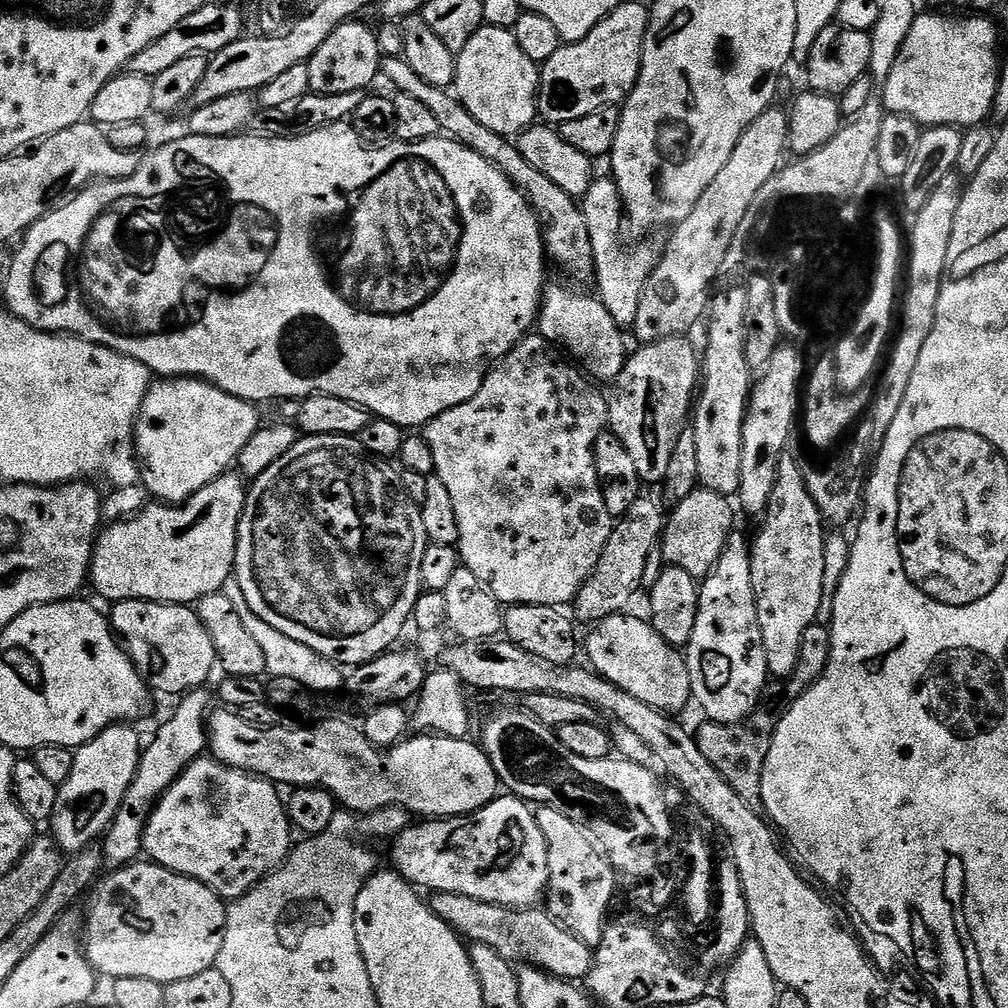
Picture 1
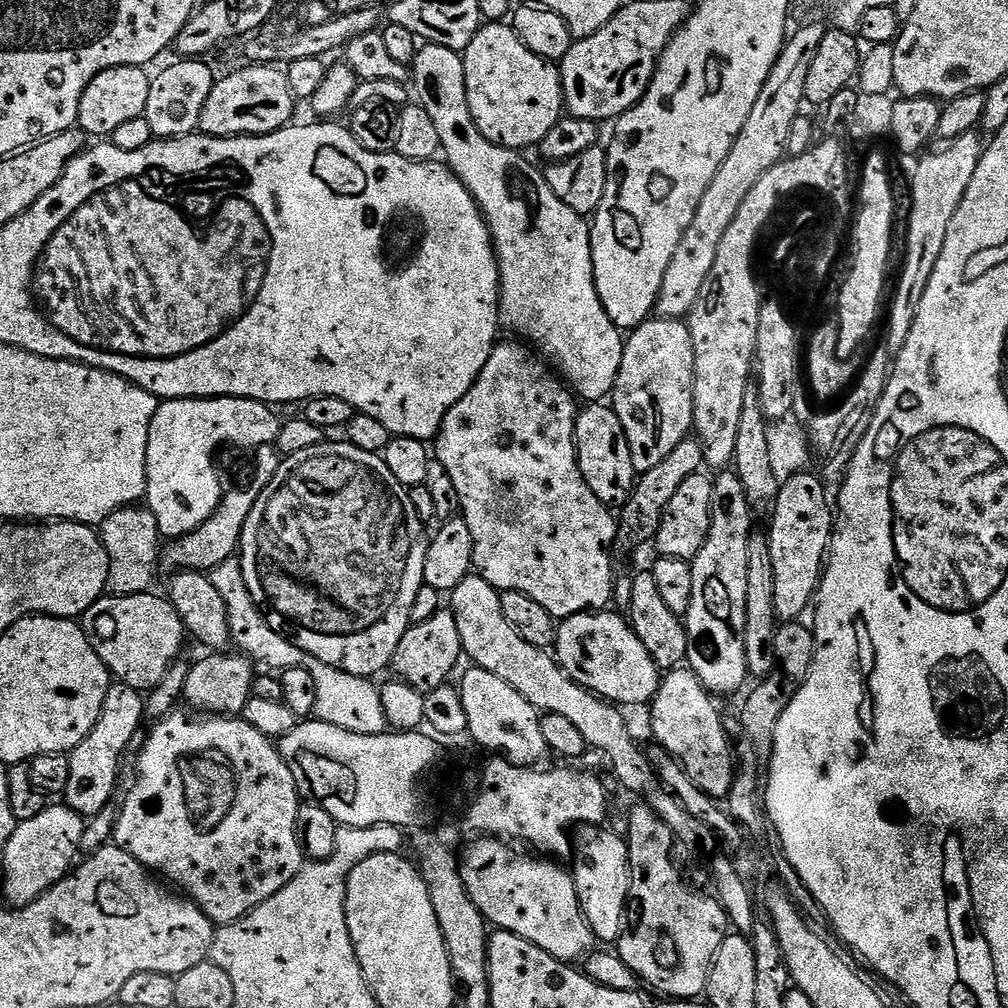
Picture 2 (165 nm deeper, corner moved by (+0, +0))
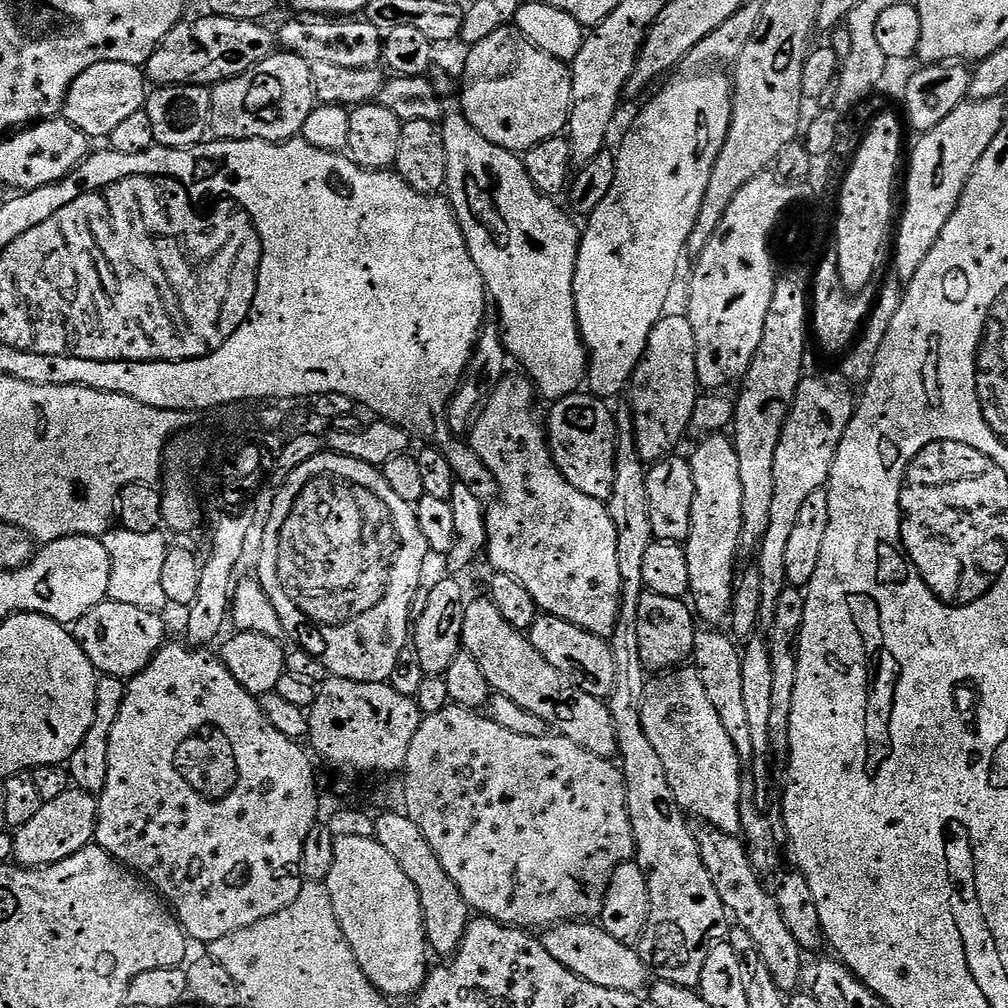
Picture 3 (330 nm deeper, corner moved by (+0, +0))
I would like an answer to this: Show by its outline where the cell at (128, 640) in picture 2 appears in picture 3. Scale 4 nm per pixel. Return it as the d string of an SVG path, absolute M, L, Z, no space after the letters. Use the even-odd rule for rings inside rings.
M105 598L101 604L82 614L82 618L76 621L74 635L97 673L131 678L137 676L164 647L166 637L162 617L164 616L159 611Z

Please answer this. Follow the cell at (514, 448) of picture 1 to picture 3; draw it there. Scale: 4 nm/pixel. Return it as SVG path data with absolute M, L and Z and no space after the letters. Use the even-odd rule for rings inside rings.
M505 375L470 425L470 446L474 454L486 462L500 486L498 499L486 512L486 560L493 564L496 572L518 578L518 582L534 594L534 602L541 613L562 618L595 636L611 637L620 613L618 530L610 518L607 503L582 494L582 490L574 490L552 461L545 425L541 417L540 420L536 417L538 393L527 375L519 375Z

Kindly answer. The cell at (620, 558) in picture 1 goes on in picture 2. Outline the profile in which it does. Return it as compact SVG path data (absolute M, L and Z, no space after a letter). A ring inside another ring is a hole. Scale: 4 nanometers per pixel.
M689 438L678 442L654 470L646 470L639 473L636 481L636 489L632 492L632 497L628 499L618 512L618 531L616 533L616 544L632 548L635 544L644 544L655 541L656 531L660 528L660 523L664 517L664 508L674 498L678 491L678 486L690 478L690 474L701 471L705 467L704 451L699 440Z

